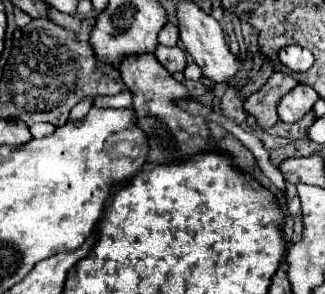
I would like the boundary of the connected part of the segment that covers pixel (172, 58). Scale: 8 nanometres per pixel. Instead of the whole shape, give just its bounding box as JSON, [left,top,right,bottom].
[154,45,186,73]

